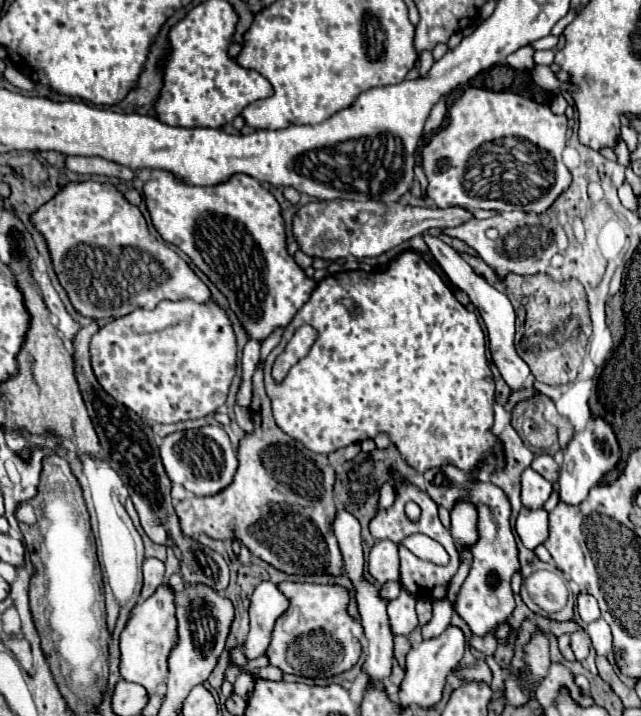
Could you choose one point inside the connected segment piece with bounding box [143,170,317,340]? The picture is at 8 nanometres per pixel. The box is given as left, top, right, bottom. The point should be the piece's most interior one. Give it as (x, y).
(234, 232)

